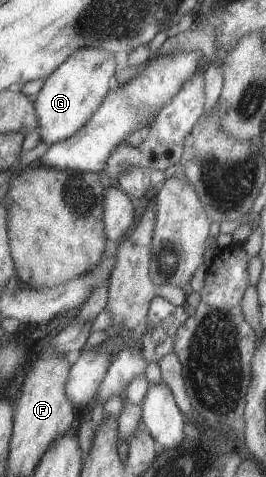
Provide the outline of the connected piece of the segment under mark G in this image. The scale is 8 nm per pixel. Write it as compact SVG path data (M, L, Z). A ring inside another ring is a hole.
M81 47L71 57L53 69L33 101L40 141L49 145L71 137L89 121L89 117L101 105L105 94L115 85L115 61L112 53L97 47Z

